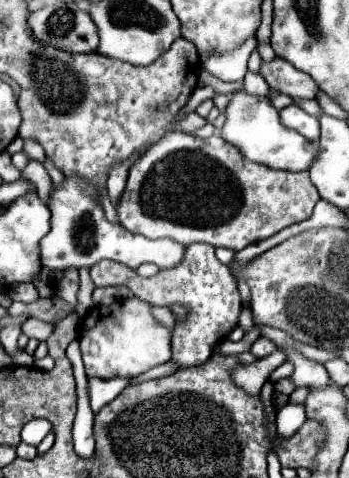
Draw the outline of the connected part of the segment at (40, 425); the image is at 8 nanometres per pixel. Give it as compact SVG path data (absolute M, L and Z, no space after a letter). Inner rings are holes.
M31 419L23 429L21 429L21 439L29 445L39 445L49 433L53 431L53 425L47 419Z

